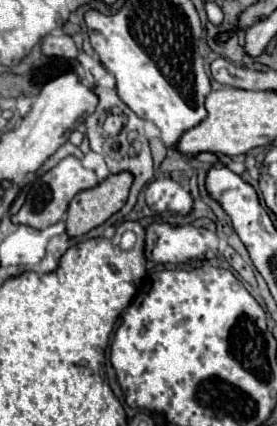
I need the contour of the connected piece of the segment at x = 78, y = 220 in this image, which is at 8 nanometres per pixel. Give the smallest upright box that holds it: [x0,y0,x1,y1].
[67,173,131,237]

